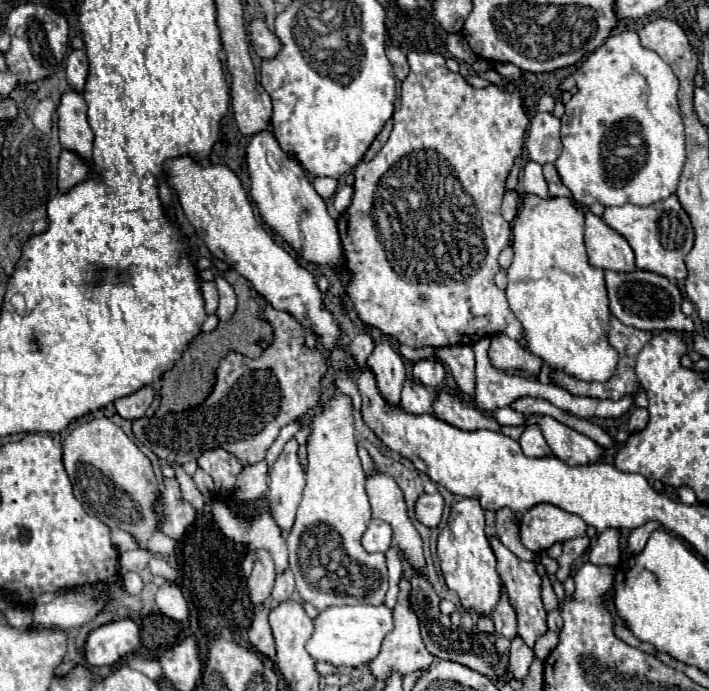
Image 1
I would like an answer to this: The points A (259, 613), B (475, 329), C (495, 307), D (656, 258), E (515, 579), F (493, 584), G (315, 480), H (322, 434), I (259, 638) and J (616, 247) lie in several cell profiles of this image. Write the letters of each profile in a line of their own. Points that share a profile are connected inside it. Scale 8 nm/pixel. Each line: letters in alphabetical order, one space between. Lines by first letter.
A I
B C
D
E
F
G H
J

